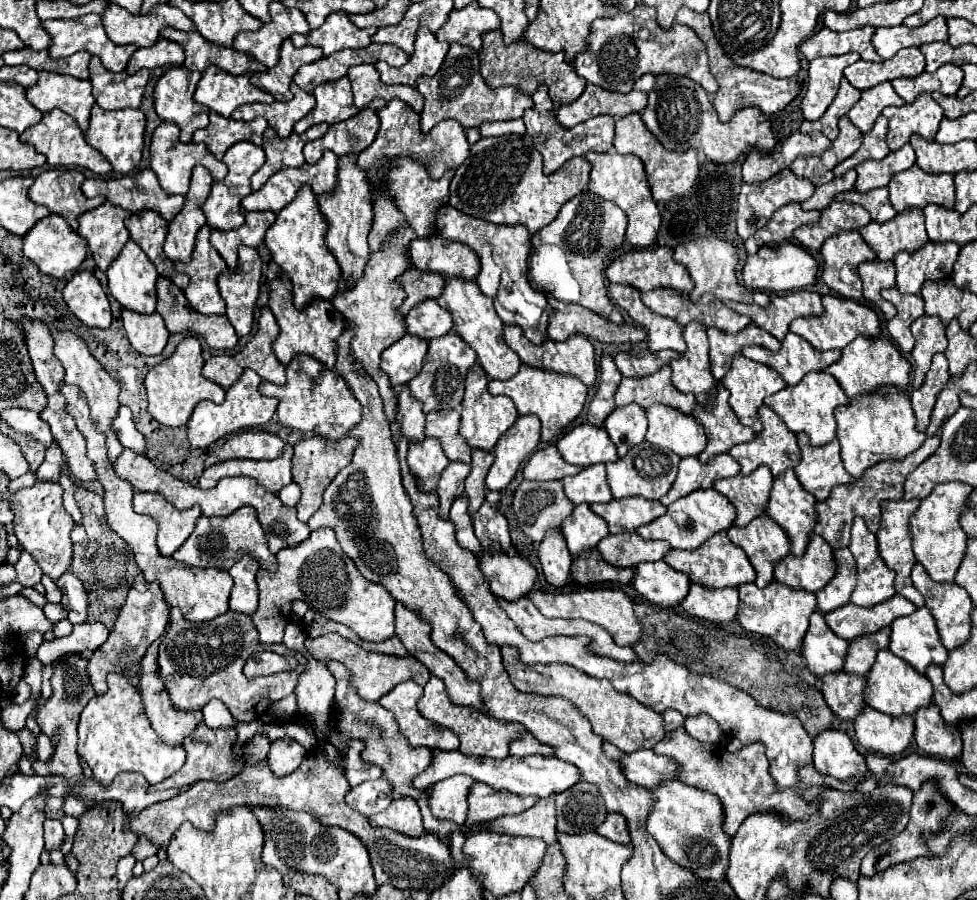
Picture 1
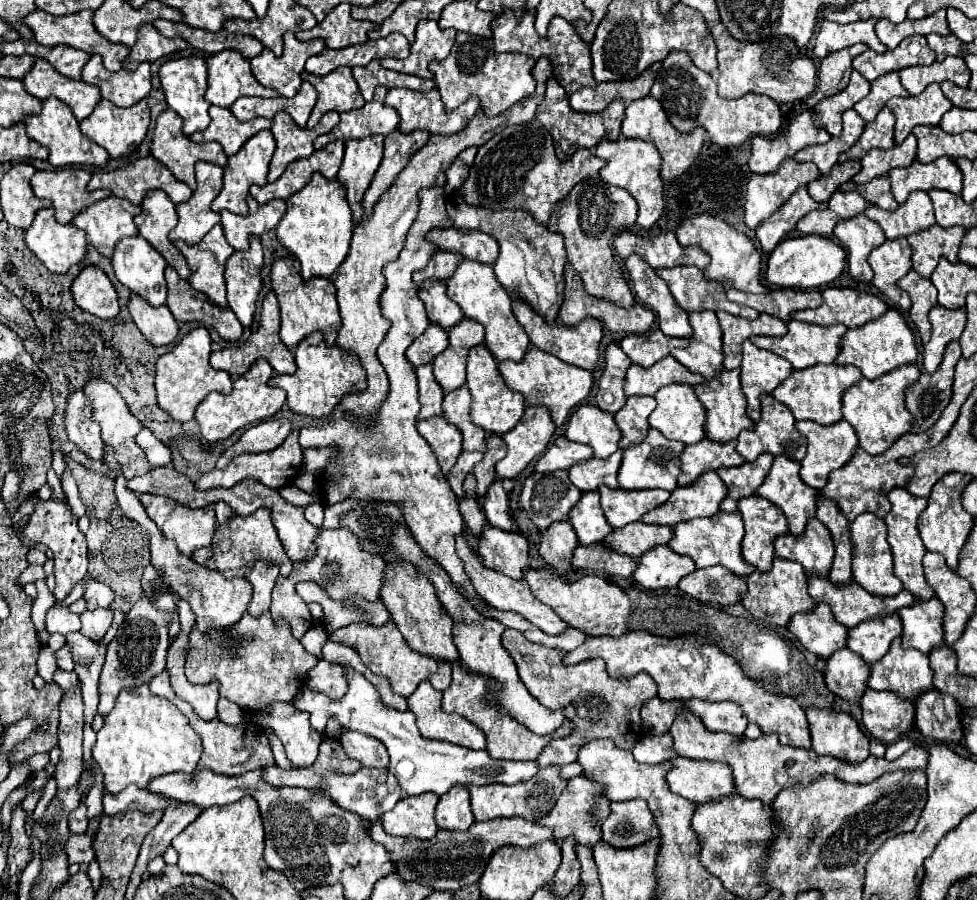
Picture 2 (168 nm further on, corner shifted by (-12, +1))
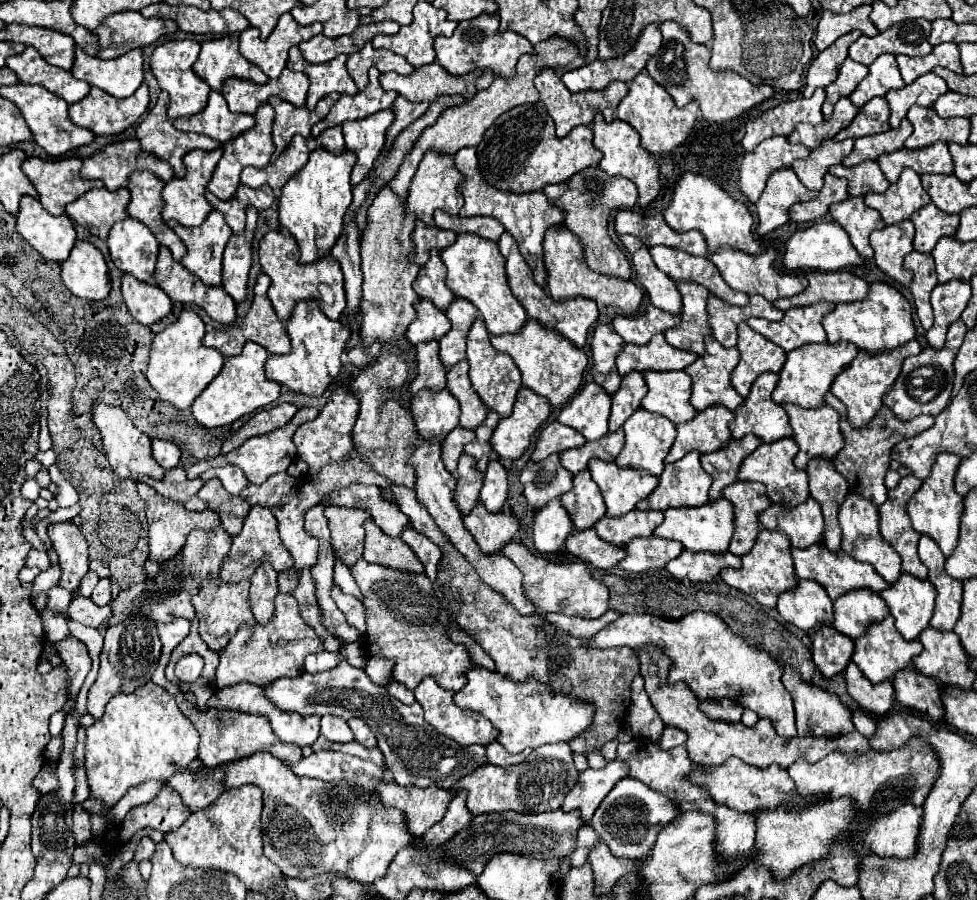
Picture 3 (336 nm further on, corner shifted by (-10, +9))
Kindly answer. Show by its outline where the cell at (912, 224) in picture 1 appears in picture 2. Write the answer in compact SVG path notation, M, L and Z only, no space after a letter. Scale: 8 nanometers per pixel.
M925 191L911 193L909 199L903 205L899 205L899 209L893 213L881 211L873 205L865 211L865 215L883 229L887 239L909 237L917 231L925 231L935 225L933 205Z

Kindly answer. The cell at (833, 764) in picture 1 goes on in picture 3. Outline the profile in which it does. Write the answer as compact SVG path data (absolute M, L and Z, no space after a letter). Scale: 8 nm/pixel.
M789 667L783 669L783 677L781 677L785 689L791 693L793 697L793 705L795 705L795 713L797 713L797 731L801 737L817 737L817 735L843 735L843 733L851 733L855 727L851 723L851 711L839 701L837 695L817 687L817 685L811 685L811 683L805 683L801 679L801 675L797 671L791 671Z

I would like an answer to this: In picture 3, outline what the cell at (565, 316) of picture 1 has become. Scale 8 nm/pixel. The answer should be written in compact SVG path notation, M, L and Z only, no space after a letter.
M555 225L547 229L543 251L545 251L545 267L547 267L547 289L553 299L567 299L581 295L593 299L597 305L611 305L619 309L619 313L623 315L637 313L643 299L643 291L631 279L613 279L609 275L599 275L591 271L585 263L583 245L577 236L565 229L565 225Z

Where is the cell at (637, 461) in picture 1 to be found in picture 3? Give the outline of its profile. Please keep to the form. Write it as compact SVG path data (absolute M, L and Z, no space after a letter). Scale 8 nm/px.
M637 409L625 423L623 423L623 429L625 429L625 445L623 445L623 451L621 455L615 459L621 467L639 467L639 469L647 469L651 475L661 475L663 473L663 467L665 467L665 457L675 441L675 425L661 417L661 415L655 415L651 411L643 411L643 409Z

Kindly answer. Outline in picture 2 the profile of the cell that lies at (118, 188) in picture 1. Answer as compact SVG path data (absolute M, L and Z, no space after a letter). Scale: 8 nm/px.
M145 157L145 159L137 159L135 163L129 163L117 171L107 171L107 173L95 173L93 179L89 181L87 185L89 191L95 191L95 189L109 189L115 197L121 197L121 199L127 199L131 201L133 205L141 205L141 201L145 199L145 195L149 191L155 191L155 189L161 189L167 193L167 197L175 203L175 205L181 205L183 201L189 199L189 195L193 193L189 187L185 187L185 183L177 181L173 177L173 173L163 165L159 163L155 157Z

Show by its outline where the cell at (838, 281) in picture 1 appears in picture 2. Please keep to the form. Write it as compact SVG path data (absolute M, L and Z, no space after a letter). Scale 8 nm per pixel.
M861 213L853 219L837 223L833 237L847 253L849 277L861 283L869 283L873 279L873 271L867 263L867 257L875 247L887 241L881 227Z

